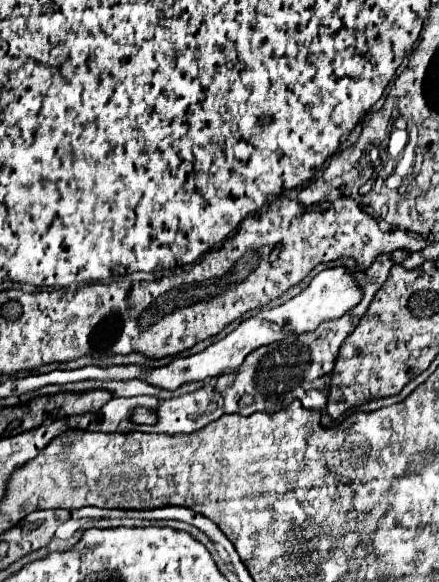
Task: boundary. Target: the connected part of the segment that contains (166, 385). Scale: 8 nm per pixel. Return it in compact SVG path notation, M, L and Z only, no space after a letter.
M331 267L321 271L319 275L313 277L313 281L309 283L309 287L305 291L301 291L297 297L285 301L283 305L271 307L271 309L261 309L255 317L249 317L245 321L241 321L237 325L237 329L233 329L227 337L211 343L207 349L203 349L201 353L195 355L187 355L187 357L177 357L175 361L171 361L165 367L157 367L157 369L147 369L147 367L95 367L95 365L87 365L75 371L51 371L41 375L41 387L45 385L63 385L63 383L75 383L75 381L87 381L87 379L99 379L99 381L131 381L131 379L141 379L141 381L149 381L151 385L159 387L159 389L177 389L185 383L193 383L193 381L203 381L215 375L221 375L225 369L237 369L241 367L243 359L255 351L261 345L269 345L275 341L281 341L289 335L299 335L299 333L311 333L315 331L323 321L331 321L331 319L339 319L341 315L345 315L347 311L351 311L361 299L361 291L353 279L351 273L347 273L343 267Z

